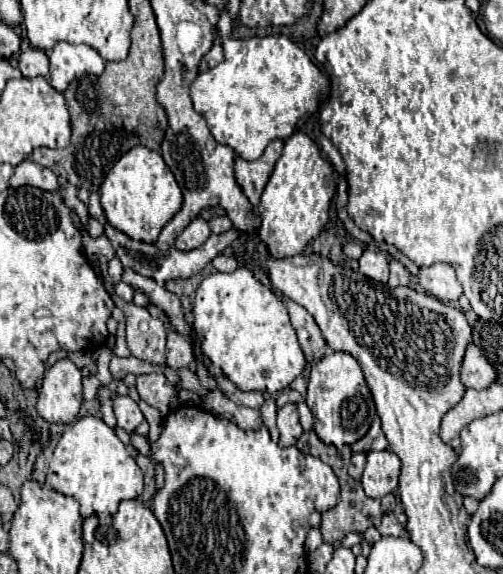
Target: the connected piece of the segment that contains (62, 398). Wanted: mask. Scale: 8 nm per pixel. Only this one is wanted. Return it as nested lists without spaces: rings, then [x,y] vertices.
[[[57,360],[45,372],[39,388],[37,410],[47,422],[69,424],[79,414],[83,402],[81,370],[71,360]]]

